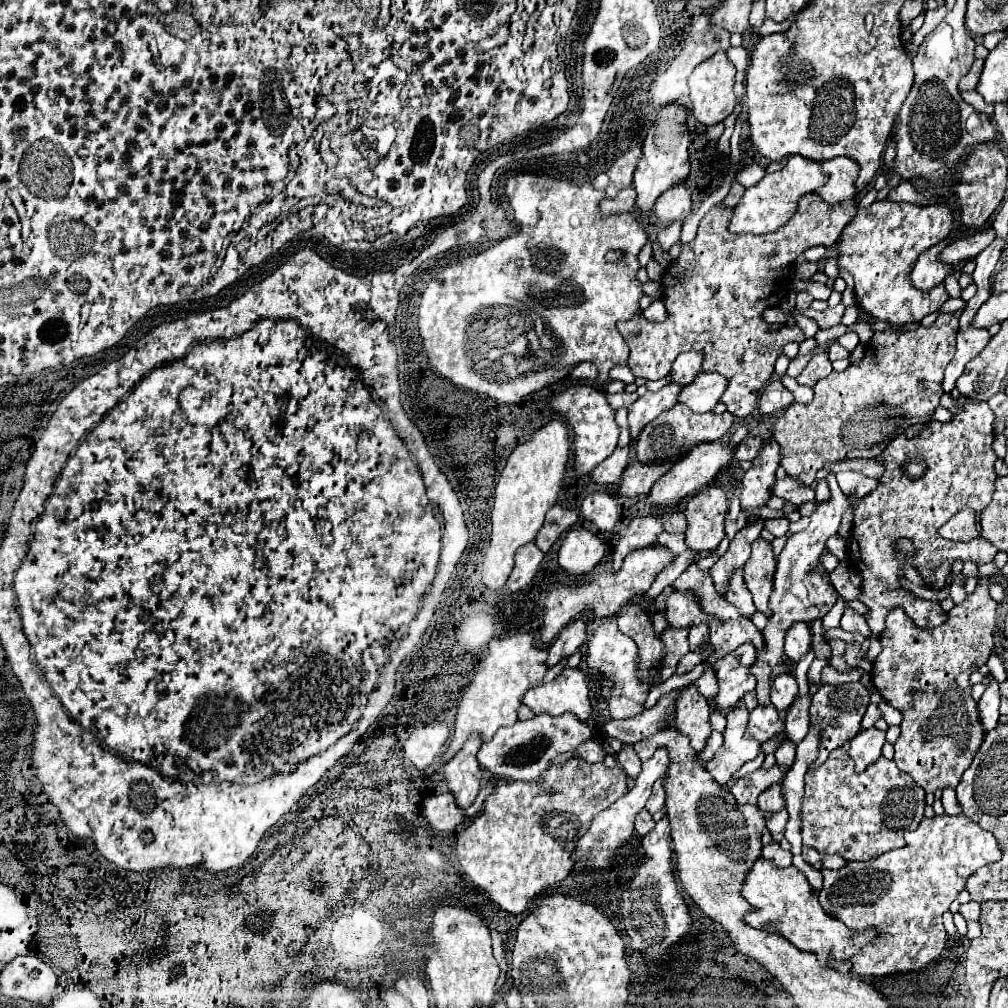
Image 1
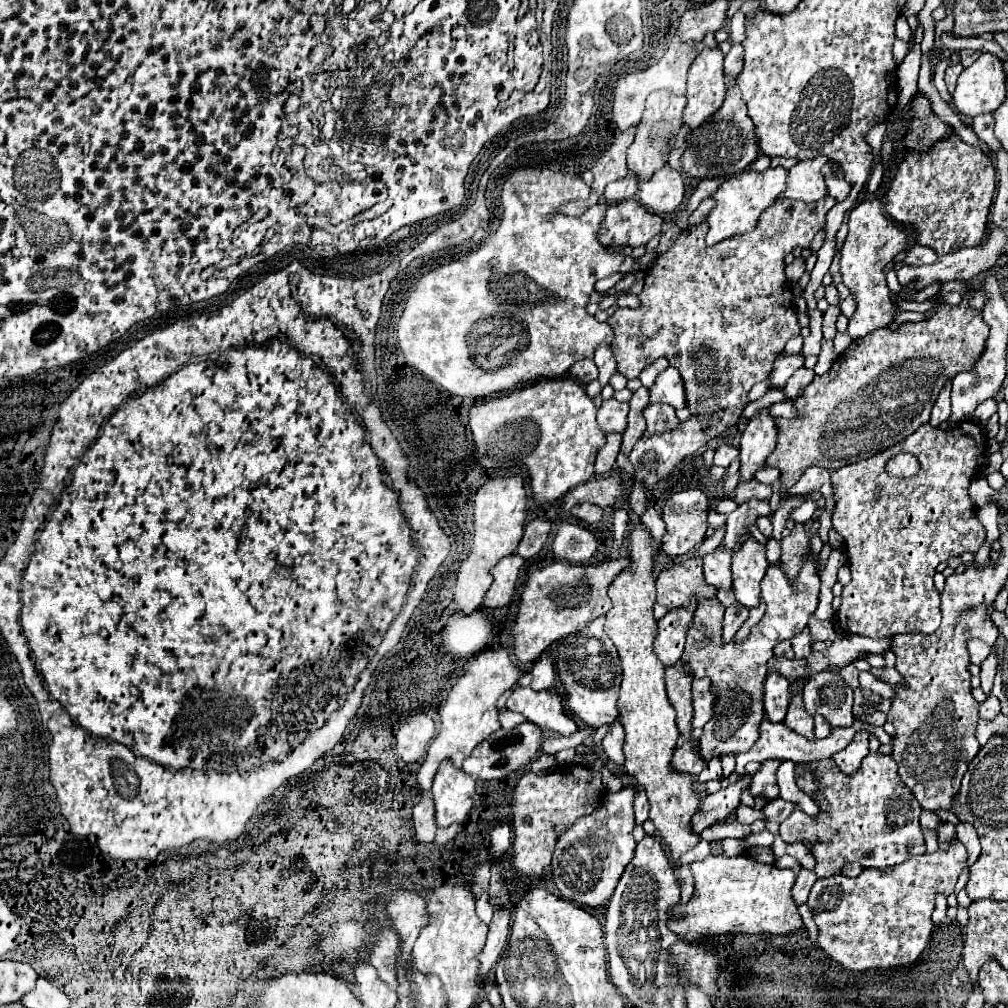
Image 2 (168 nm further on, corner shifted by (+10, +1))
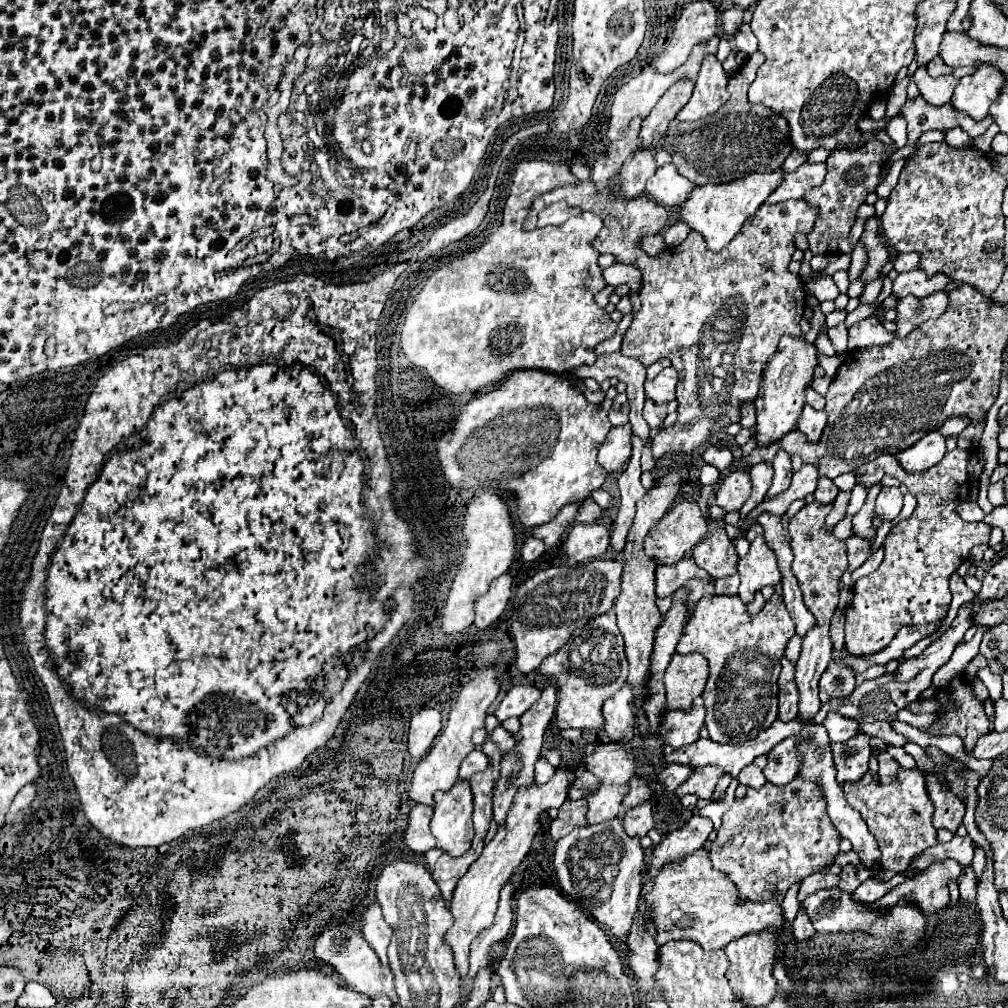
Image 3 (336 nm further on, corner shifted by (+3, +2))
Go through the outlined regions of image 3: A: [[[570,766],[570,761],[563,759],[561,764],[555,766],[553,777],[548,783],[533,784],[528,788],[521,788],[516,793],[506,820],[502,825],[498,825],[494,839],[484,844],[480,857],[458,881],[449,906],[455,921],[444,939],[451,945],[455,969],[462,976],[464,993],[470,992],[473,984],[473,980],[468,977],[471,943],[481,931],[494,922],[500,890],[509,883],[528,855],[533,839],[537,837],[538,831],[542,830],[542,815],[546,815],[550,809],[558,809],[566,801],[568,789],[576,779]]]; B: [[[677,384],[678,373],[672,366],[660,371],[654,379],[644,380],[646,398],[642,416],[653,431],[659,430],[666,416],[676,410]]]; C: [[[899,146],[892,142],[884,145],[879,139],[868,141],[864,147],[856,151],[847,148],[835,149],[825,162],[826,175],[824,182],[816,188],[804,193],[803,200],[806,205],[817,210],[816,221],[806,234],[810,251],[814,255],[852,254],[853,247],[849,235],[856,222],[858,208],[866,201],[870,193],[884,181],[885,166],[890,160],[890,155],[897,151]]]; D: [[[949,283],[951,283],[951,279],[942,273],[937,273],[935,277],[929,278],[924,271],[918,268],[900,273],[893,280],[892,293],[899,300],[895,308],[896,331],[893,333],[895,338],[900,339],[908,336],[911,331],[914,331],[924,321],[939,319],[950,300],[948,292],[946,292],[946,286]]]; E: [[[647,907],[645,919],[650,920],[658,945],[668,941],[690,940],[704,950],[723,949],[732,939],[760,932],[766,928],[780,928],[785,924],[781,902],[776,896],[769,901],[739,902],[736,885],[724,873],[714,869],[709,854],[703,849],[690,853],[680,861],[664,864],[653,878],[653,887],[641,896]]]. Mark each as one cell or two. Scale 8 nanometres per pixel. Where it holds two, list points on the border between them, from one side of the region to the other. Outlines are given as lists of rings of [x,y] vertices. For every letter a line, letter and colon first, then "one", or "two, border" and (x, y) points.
A: one
B: two, border (646, 398), (649, 397), (657, 403), (675, 401)
C: one
D: two, border (945, 290), (937, 290), (922, 297), (907, 295), (898, 299)
E: one

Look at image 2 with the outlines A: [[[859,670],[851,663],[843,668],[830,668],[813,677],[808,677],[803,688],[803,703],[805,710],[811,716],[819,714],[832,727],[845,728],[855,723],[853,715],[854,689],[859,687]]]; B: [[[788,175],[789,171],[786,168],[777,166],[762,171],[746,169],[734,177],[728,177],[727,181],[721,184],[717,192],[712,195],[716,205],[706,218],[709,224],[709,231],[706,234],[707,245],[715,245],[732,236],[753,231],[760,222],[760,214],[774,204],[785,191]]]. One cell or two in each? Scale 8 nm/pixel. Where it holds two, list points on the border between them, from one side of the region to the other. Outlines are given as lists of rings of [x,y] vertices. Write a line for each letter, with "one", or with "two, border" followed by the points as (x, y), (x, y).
A: two, border (828, 671), (838, 675), (853, 689)
B: one

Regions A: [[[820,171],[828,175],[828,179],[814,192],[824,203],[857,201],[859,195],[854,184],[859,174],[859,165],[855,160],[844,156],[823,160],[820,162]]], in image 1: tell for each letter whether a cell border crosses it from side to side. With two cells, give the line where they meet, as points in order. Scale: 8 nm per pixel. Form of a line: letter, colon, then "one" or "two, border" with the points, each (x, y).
A: one

